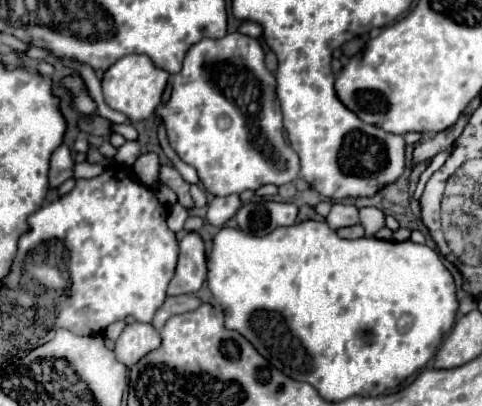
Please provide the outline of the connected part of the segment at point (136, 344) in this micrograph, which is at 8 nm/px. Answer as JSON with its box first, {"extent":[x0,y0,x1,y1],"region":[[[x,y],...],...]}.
{"extent":[115,323,161,367],"region":[[[131,323],[123,329],[119,339],[115,341],[115,355],[117,359],[131,367],[147,353],[161,347],[159,331],[149,323]]]}

